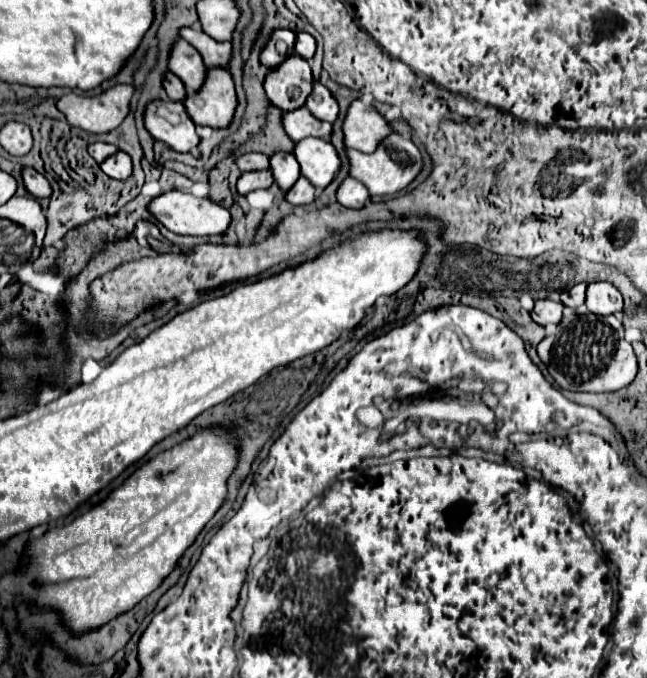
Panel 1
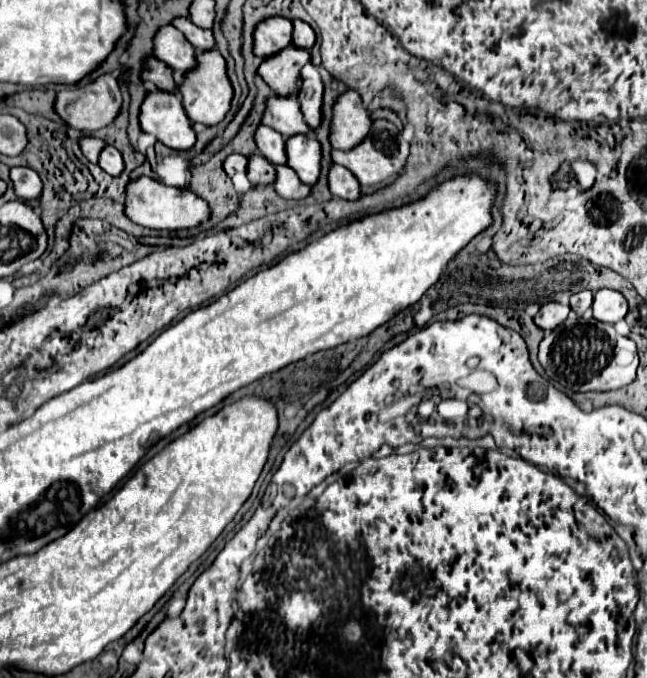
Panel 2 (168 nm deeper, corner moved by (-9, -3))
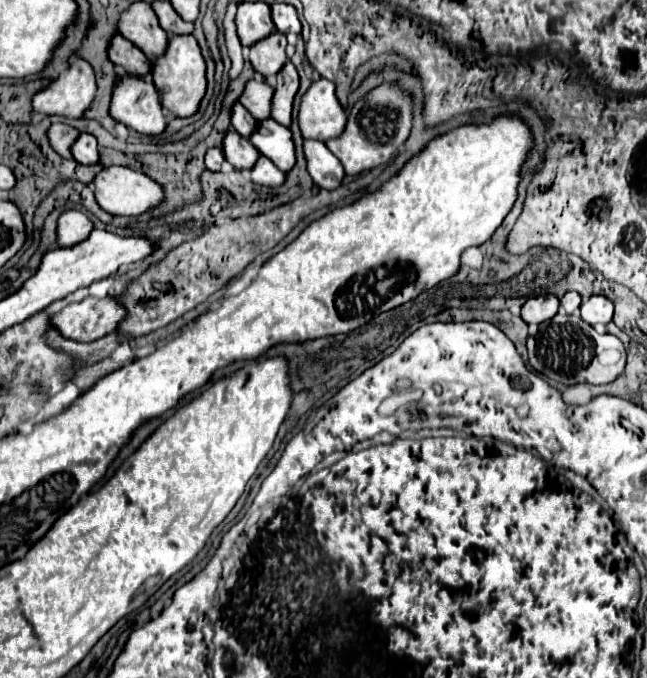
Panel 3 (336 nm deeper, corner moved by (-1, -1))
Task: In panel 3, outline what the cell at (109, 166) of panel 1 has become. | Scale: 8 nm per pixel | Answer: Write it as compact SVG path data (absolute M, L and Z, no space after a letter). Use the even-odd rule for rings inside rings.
M80 134L78 142L74 142L74 150L72 156L76 158L76 162L84 164L84 166L94 166L100 162L98 156L98 144L96 138L92 134Z

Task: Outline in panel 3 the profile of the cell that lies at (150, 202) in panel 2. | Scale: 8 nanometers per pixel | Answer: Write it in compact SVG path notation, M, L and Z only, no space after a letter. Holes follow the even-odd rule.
M126 166L104 168L94 178L94 194L100 208L112 216L140 216L144 212L150 212L164 200L164 188L156 180L146 178L146 174L126 168Z

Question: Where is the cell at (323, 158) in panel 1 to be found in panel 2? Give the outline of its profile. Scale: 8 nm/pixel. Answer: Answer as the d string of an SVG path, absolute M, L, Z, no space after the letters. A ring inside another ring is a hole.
M312 134L286 138L288 166L296 170L304 184L314 184L320 174L320 144Z

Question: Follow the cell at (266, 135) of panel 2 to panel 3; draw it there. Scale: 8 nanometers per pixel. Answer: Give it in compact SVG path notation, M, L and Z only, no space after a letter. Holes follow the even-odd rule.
M236 102L232 108L232 126L240 136L250 138L252 132L258 128L258 120L254 120L252 114L248 114L248 110L244 110L244 106Z

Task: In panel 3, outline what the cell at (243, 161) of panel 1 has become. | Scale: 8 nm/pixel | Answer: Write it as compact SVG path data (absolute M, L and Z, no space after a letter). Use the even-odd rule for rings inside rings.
M212 148L212 150L206 152L206 168L208 168L208 170L218 172L220 166L222 166L222 162L224 162L224 154L222 154L222 150Z

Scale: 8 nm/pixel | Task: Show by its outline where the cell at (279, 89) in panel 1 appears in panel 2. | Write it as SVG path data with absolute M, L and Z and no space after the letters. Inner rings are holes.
M290 46L274 56L268 56L260 64L258 74L278 96L288 96L288 94L298 92L296 82L300 78L302 66L308 60L310 60L310 54L306 50L302 50L298 46Z

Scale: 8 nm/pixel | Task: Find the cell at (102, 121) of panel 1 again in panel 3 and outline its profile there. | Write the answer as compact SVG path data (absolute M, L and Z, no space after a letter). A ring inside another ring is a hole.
M74 58L64 74L60 74L52 84L32 98L32 106L36 112L46 116L84 118L84 112L90 108L96 90L98 86L94 68L86 60Z

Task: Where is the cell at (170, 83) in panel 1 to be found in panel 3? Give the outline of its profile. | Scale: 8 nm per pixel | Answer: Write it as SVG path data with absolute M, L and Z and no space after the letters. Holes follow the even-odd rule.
M120 34L114 36L114 42L110 44L110 60L118 66L122 66L122 70L130 76L142 78L146 74L152 72L152 64L150 60L142 54L142 50L138 50L130 40L122 38Z

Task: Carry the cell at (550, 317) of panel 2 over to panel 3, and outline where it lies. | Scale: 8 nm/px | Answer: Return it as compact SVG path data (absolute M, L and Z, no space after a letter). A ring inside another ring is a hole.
M548 294L548 296L536 296L526 300L526 304L522 306L522 318L528 324L540 324L546 322L550 318L554 318L554 314L558 312L558 298Z

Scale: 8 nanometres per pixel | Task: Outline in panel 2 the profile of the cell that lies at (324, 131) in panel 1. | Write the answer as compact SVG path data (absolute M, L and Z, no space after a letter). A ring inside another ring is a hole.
M274 92L266 100L262 124L274 128L284 138L310 132L298 108L298 98L296 96L274 96Z

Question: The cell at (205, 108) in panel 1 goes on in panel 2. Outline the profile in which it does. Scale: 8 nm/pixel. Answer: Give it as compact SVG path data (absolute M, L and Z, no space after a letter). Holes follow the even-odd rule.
M212 48L212 52L198 54L198 68L194 68L194 72L184 74L184 80L178 86L178 92L182 94L182 104L190 122L214 126L226 116L232 100L232 86L226 76L226 62L216 48Z

